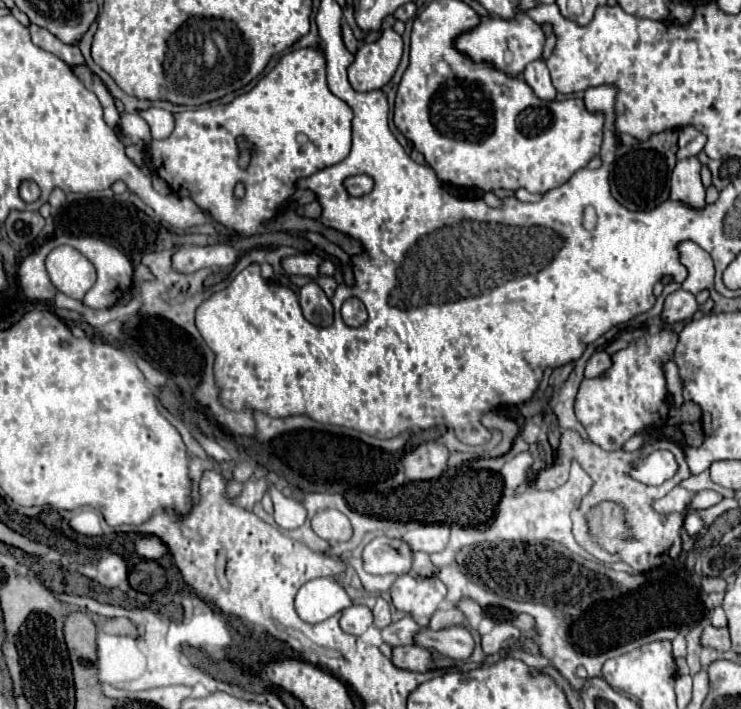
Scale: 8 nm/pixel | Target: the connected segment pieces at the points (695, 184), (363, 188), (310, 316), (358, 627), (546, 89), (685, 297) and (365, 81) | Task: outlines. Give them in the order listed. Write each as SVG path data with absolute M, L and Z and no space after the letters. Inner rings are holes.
M697 157L679 159L671 175L671 199L681 201L693 209L705 207L705 189L701 185L701 163Z
M353 175L353 177L349 177L345 181L345 187L347 187L347 191L351 195L359 197L359 195L365 195L365 193L369 193L373 189L373 179L367 177L367 175Z
M315 281L301 287L299 303L303 309L303 317L309 323L313 323L317 327L329 327L333 323L333 305Z
M351 605L341 615L341 629L351 635L361 635L369 625L373 625L373 613L365 605Z
M537 59L537 61L529 63L529 65L525 67L525 71L523 71L523 79L533 87L535 95L537 95L539 99L547 99L547 101L555 99L557 91L555 91L553 83L551 83L549 69L547 69L545 61Z
M675 291L665 299L665 307L661 311L661 323L671 327L675 323L691 319L695 311L697 311L695 295L687 291Z
M385 29L383 35L375 43L363 43L355 55L355 63L349 67L349 83L355 91L373 91L385 87L393 73L397 71L397 65L403 55L403 41L401 35L397 35L393 29Z

